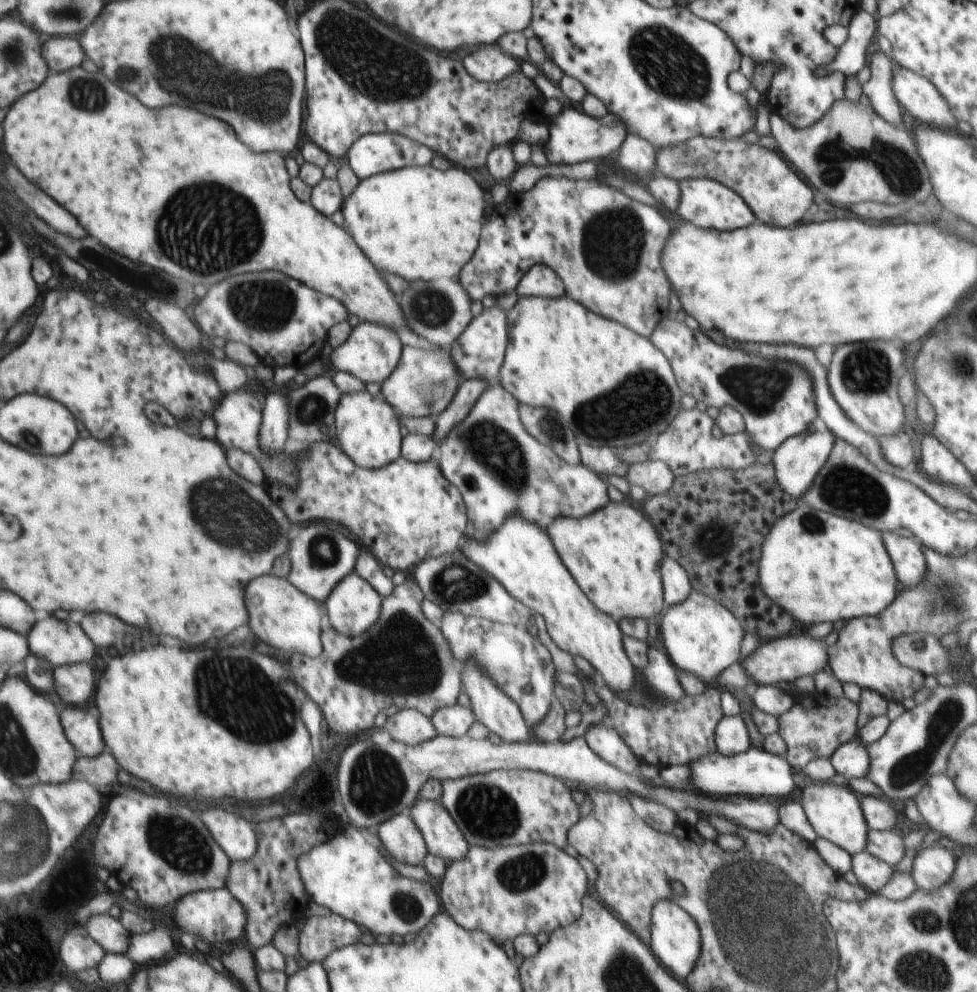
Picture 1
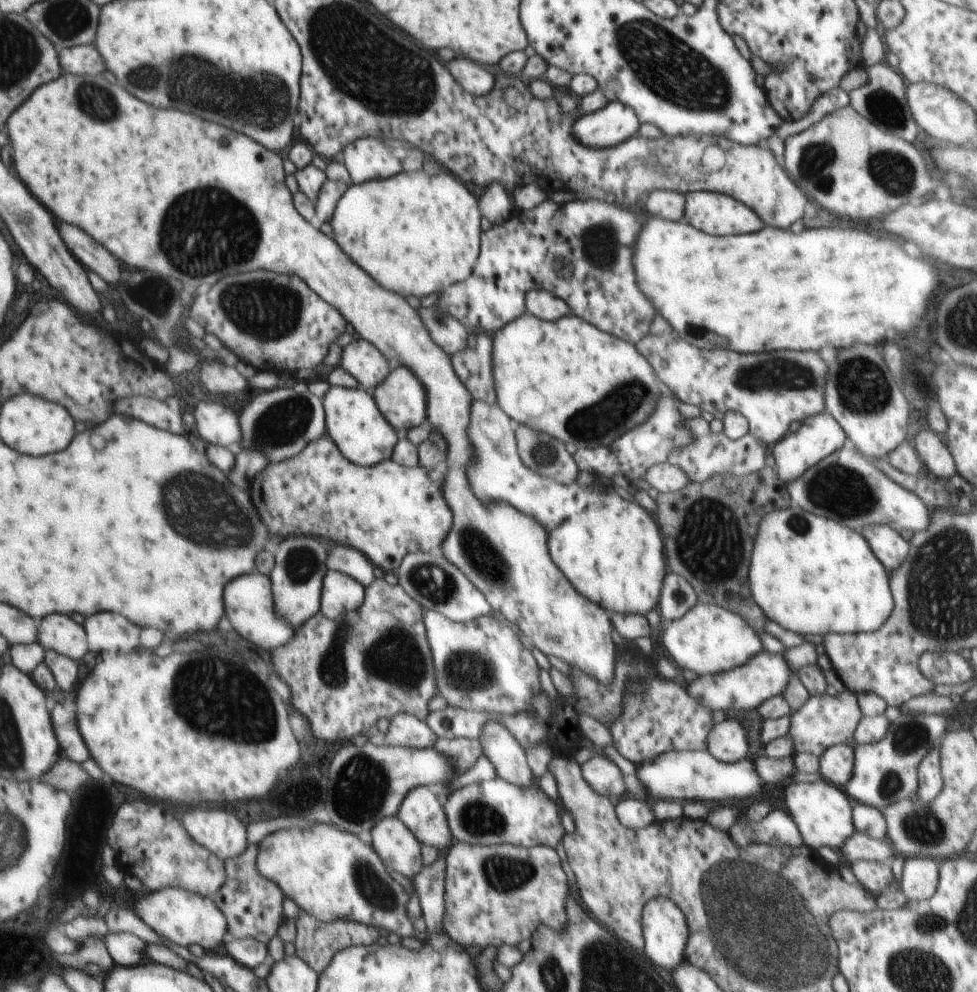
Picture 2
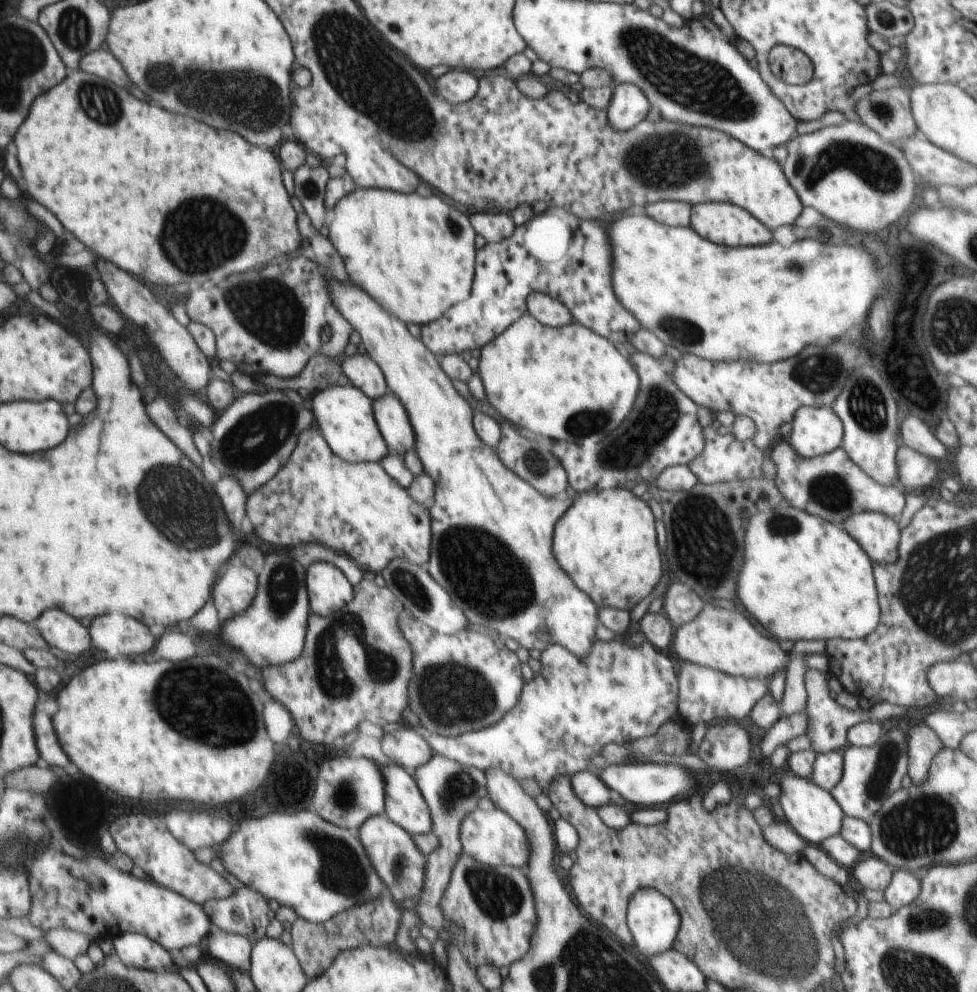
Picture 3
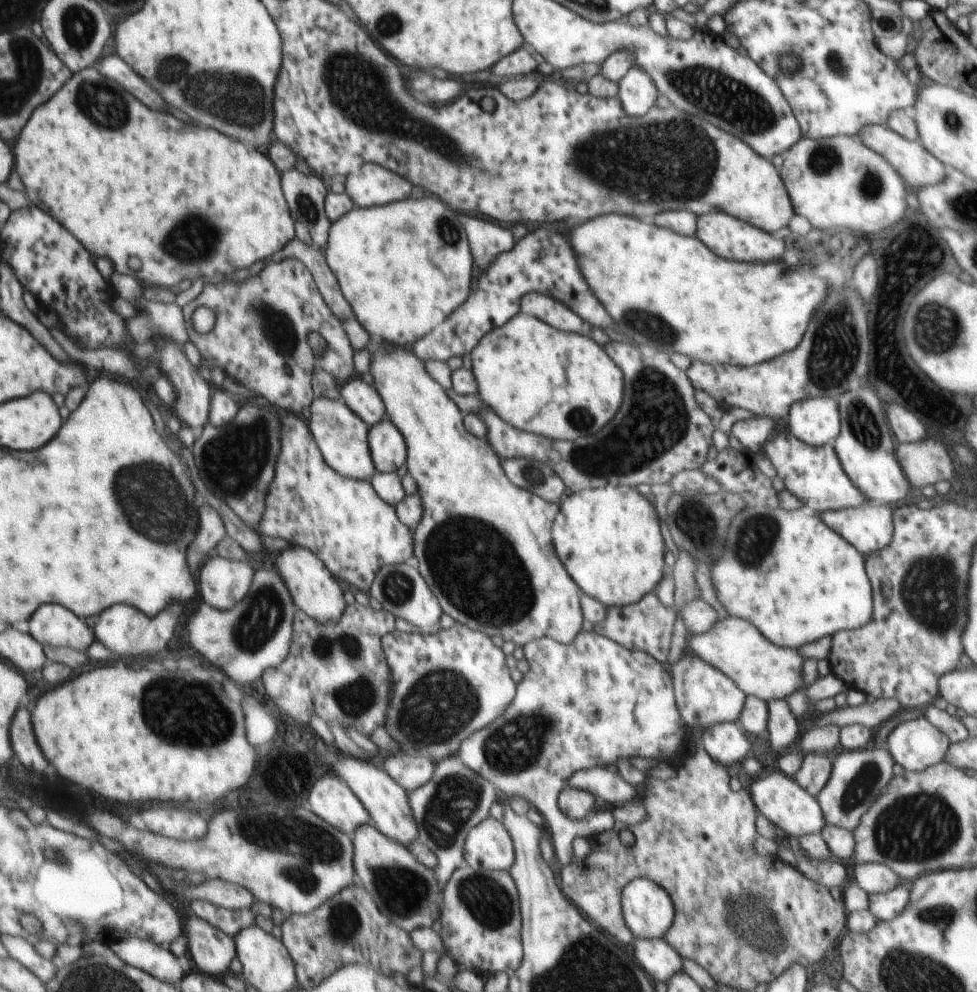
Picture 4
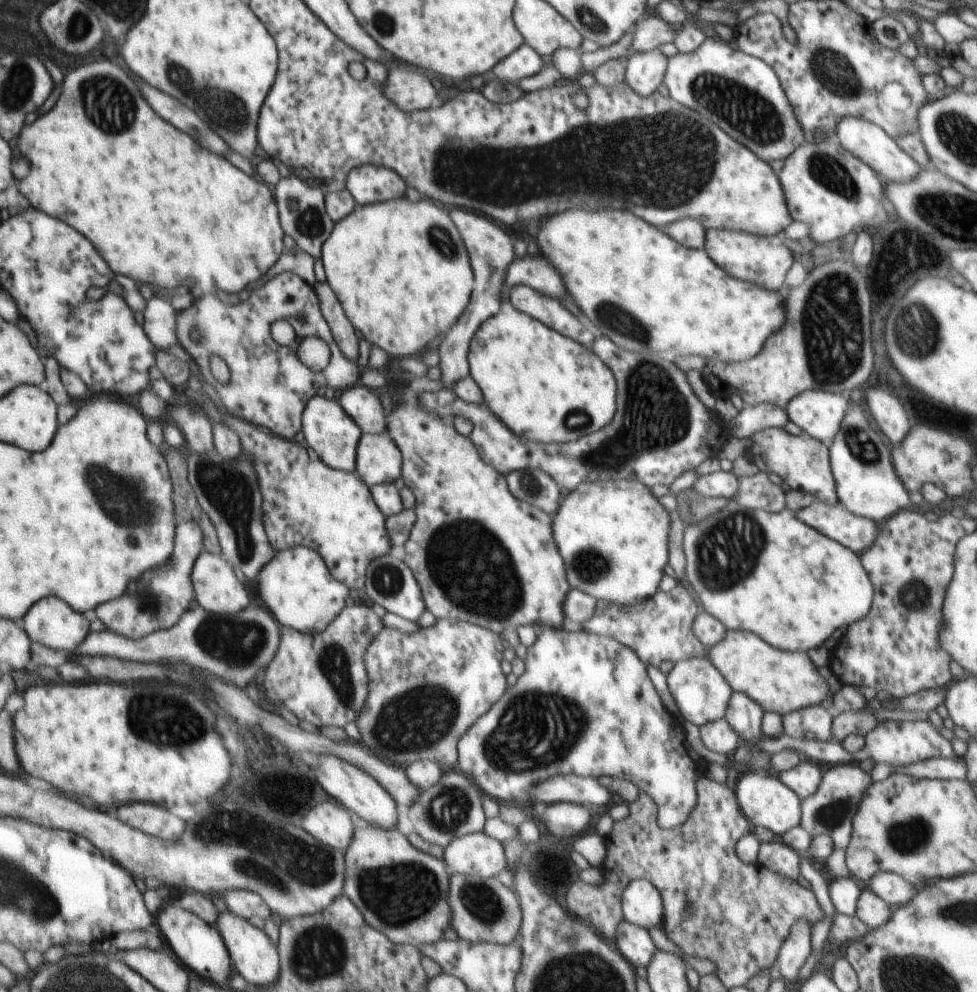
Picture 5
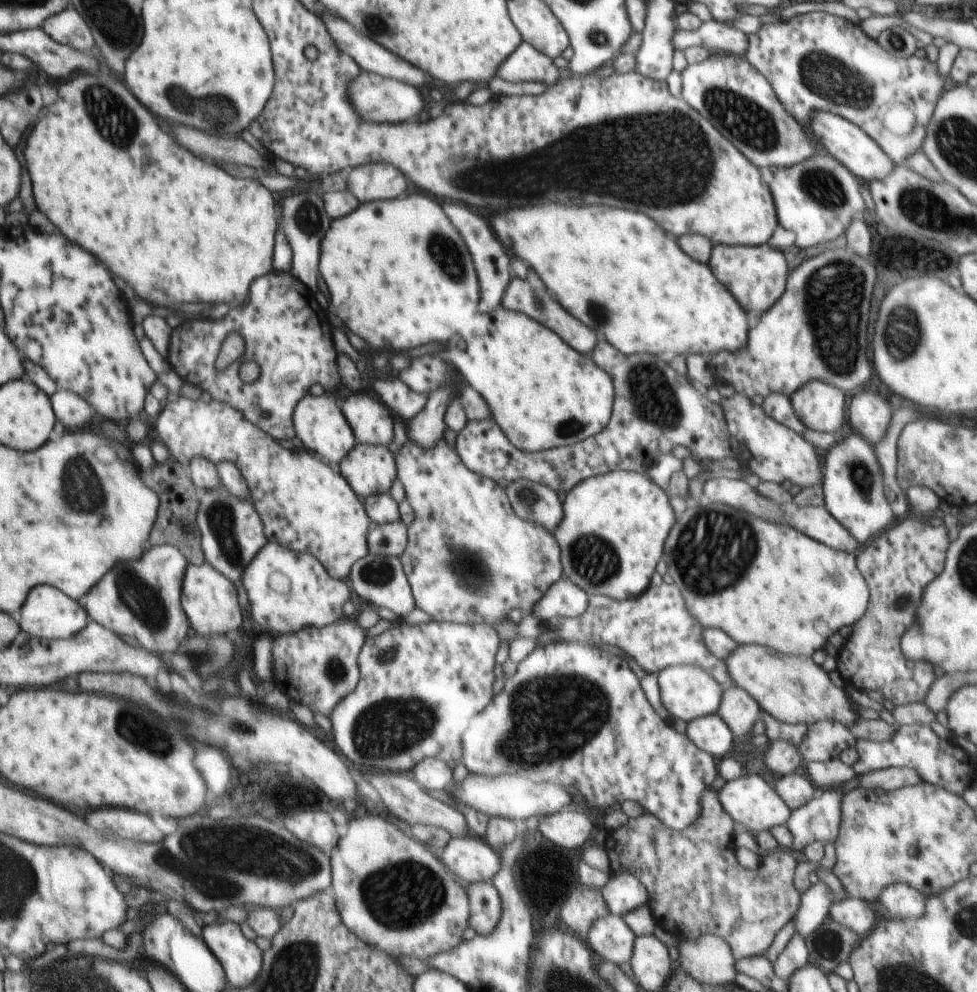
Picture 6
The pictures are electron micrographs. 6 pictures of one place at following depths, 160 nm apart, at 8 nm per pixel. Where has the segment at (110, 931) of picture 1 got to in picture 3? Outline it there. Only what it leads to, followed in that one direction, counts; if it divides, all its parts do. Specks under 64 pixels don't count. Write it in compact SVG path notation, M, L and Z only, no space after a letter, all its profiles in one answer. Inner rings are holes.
M114 934L112 939L113 949L126 966L148 970L176 968L171 952L143 934Z

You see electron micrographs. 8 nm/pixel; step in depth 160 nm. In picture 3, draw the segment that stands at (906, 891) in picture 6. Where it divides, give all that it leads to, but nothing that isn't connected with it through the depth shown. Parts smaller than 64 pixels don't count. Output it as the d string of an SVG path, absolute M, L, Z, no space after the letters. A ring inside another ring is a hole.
M874 856L862 858L851 869L852 876L862 884L862 888L881 893L890 884L893 872L891 865Z

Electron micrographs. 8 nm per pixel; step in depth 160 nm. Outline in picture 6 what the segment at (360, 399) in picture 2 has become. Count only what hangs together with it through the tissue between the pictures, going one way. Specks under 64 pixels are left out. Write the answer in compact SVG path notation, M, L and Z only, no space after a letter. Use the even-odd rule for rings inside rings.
M325 392L323 395L315 396L304 395L298 401L293 412L293 425L295 428L295 436L302 440L302 444L312 454L320 454L324 458L328 458L331 464L339 464L356 444L353 430L349 422L344 418L343 412L338 408L338 402L331 392Z

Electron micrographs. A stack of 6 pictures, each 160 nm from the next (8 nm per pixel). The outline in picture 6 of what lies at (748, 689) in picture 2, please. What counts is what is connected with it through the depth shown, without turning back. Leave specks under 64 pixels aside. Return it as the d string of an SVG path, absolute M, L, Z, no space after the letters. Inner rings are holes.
M684 664L662 669L656 675L662 704L672 719L680 718L689 723L694 719L714 714L719 709L724 690L707 671Z

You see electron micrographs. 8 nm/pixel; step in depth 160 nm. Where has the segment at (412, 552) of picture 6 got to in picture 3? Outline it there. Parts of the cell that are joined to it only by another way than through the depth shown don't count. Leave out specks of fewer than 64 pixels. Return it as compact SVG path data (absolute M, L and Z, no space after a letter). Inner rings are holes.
M322 273L323 277L327 280L327 285L331 288L331 297L337 309L342 313L342 316L350 322L353 330L360 334L360 338L364 343L364 348L368 356L381 368L384 375L387 392L394 395L405 407L405 411L409 416L411 427L413 428L415 444L414 448L417 452L418 458L423 466L423 472L434 481L436 484L436 492L434 495L434 504L429 508L431 516L431 541L429 548L429 561L427 562L427 571L429 575L439 584L446 592L452 592L452 586L456 588L454 592L454 602L458 602L458 606L462 609L462 613L466 615L470 624L476 626L486 626L498 632L500 638L512 638L516 640L520 647L526 647L526 650L532 651L536 649L542 652L547 646L551 644L559 644L567 648L579 657L586 656L589 653L595 637L596 625L599 623L597 615L597 606L594 601L585 593L582 592L575 584L574 581L568 576L568 573L559 565L553 553L553 532L557 520L570 508L573 499L570 499L566 493L560 493L556 497L547 497L541 492L534 492L535 488L530 488L524 480L520 480L514 472L510 472L496 456L494 448L482 442L482 439L476 434L473 427L473 414L474 410L471 404L455 389L453 381L442 370L441 364L432 354L424 343L422 342L419 330L413 329L411 326L405 325L395 317L392 317L390 312L386 311L379 303L373 299L366 291L353 284L351 280L350 285L332 281Z

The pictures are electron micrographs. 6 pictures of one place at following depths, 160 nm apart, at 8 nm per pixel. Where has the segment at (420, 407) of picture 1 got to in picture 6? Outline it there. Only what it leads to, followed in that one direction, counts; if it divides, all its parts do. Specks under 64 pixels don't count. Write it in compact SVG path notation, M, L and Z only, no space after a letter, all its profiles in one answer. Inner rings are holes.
M355 444L338 467L362 501L372 495L388 493L397 479L395 458L384 445Z

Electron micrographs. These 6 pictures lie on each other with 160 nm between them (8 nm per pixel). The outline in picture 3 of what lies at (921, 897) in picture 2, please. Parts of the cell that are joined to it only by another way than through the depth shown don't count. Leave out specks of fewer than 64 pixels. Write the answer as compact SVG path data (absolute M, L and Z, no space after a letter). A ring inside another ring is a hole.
M906 869L894 870L890 884L883 890L883 900L890 904L892 912L914 902L921 887L921 873L911 873Z

